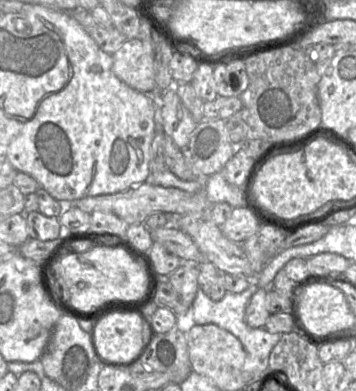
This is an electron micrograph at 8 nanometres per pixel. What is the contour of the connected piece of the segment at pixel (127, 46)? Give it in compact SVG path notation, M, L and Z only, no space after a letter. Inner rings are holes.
M139 38L126 39L112 57L112 71L122 82L144 94L155 93L152 48Z

